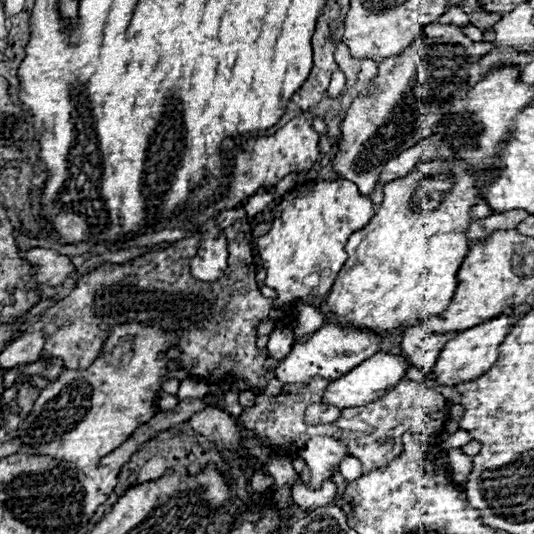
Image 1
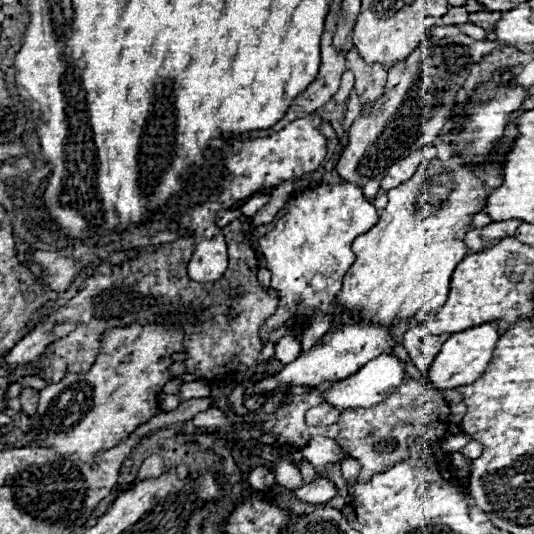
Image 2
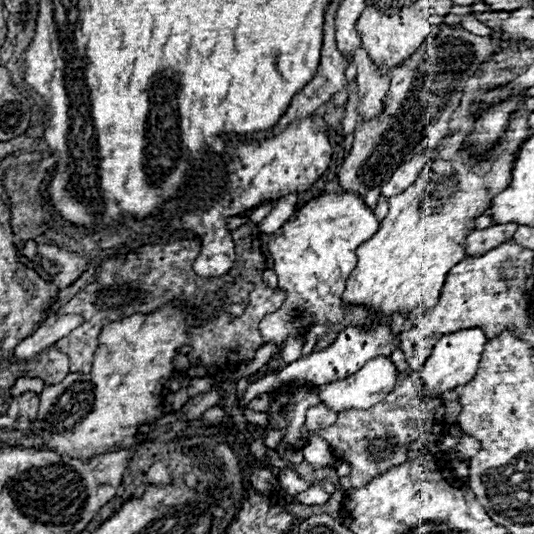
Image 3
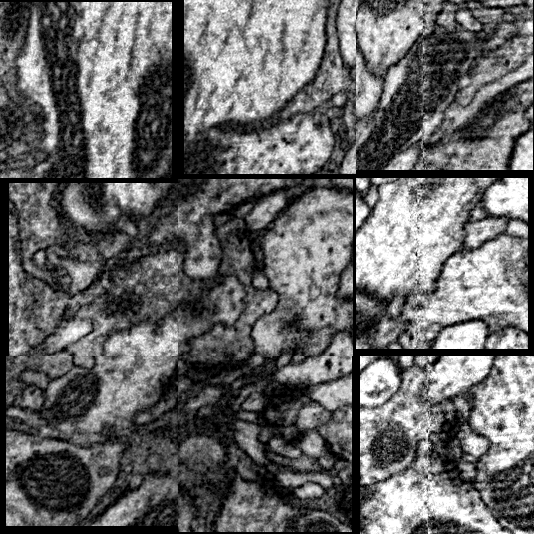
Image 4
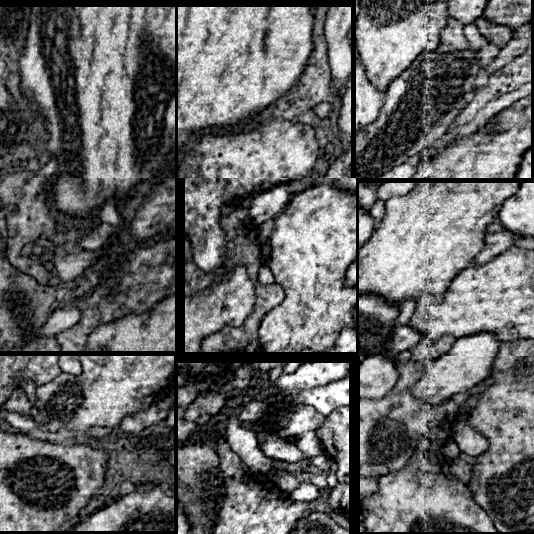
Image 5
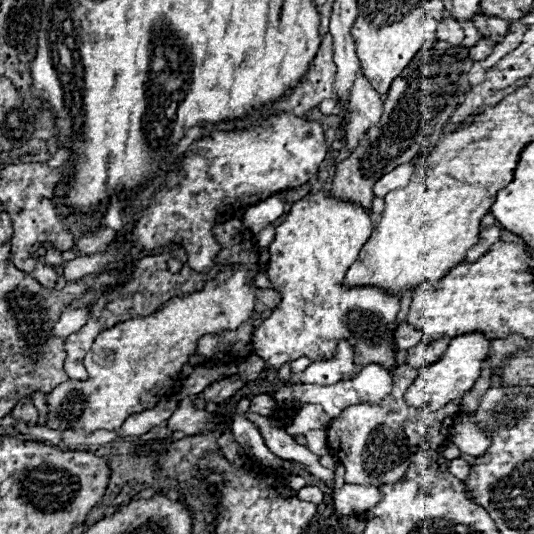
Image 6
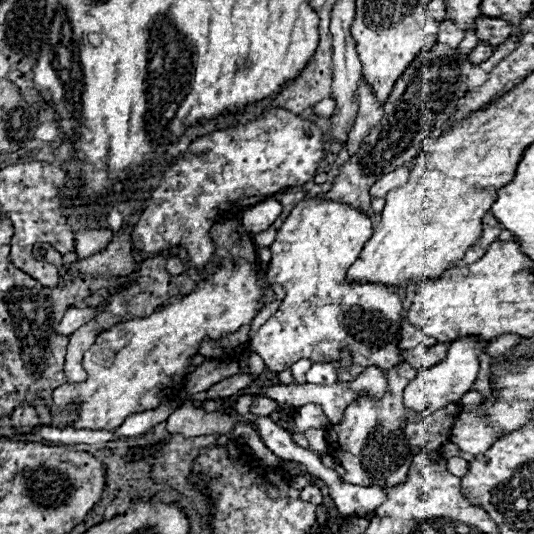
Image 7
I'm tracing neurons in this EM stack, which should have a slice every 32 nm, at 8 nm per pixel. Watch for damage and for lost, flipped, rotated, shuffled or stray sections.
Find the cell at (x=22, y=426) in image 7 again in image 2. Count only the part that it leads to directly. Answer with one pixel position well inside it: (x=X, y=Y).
(x=29, y=397)

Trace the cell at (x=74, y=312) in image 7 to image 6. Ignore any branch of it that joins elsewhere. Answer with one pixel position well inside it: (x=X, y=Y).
(x=73, y=319)

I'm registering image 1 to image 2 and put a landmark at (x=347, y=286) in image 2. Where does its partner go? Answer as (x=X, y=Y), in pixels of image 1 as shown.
(x=338, y=286)

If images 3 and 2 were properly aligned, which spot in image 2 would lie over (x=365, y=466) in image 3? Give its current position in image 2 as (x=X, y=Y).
(x=369, y=465)

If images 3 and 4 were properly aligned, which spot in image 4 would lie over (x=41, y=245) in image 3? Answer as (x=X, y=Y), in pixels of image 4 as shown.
(x=50, y=255)

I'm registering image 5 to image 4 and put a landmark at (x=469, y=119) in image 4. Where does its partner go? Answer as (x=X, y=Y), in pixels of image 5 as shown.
(x=473, y=132)

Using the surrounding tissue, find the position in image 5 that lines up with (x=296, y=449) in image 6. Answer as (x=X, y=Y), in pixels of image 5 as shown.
(x=289, y=450)

